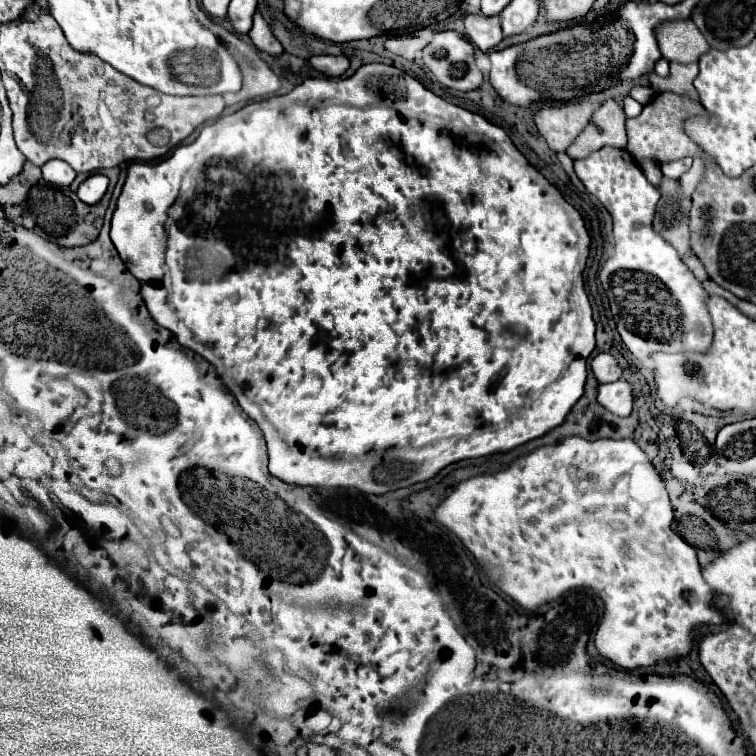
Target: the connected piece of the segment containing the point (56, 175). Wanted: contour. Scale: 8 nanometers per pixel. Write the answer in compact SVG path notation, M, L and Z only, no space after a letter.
M52 159L48 161L44 167L42 167L42 175L48 183L54 183L54 185L70 185L76 177L74 169L70 169L64 161L60 159Z

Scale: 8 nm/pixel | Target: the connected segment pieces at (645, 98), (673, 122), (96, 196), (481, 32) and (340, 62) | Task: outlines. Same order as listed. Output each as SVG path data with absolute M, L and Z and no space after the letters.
M640 85L630 91L630 97L636 99L640 105L646 105L652 99L652 95L654 95L654 91L650 87L640 87Z
M658 93L638 117L626 119L626 131L628 131L628 151L638 160L643 158L656 159L658 163L674 159L678 155L692 155L702 157L702 151L698 151L698 145L694 145L690 139L686 139L686 133L682 133L682 121L690 115L702 113L702 107L698 101L690 99L688 95L678 93Z
M90 175L80 187L78 187L78 197L86 205L94 205L102 199L102 195L108 189L108 177L106 175Z
M466 15L464 31L466 31L466 37L484 53L502 41L502 29L500 29L498 15L492 15L492 17Z
M334 55L310 57L308 63L314 69L318 69L322 75L326 75L326 77L340 77L348 69L348 65L350 65L350 61L344 55L340 55L340 57L334 57Z

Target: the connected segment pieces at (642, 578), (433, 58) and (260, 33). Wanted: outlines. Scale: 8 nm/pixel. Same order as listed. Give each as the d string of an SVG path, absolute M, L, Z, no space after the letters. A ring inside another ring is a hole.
M564 437L560 443L538 447L538 449L534 449L532 453L528 453L524 457L526 459L522 459L520 463L516 459L514 463L510 463L506 469L502 469L498 473L476 475L476 477L470 477L470 479L462 481L434 511L436 523L444 525L452 535L456 535L462 541L464 549L482 567L486 577L500 591L508 593L524 611L534 612L541 605L558 599L562 593L566 593L570 589L582 589L582 587L590 589L592 593L596 593L602 599L602 605L604 605L604 615L602 615L598 631L594 635L596 653L602 655L604 659L612 661L614 665L627 670L637 667L652 667L658 661L682 659L692 651L694 635L696 635L700 625L728 623L728 619L712 605L712 589L702 577L700 563L698 563L698 557L696 557L696 549L690 547L672 529L674 511L672 511L668 493L664 489L664 481L660 479L658 471L654 469L654 465L648 461L646 453L636 445L634 439L596 439L596 441L588 441L588 439L582 439L582 437ZM528 469L530 469L530 479L520 479Z
M456 31L436 33L422 49L422 61L450 89L472 91L482 83L482 73L474 65L474 45Z
M260 13L254 15L254 25L250 29L250 39L252 39L252 45L258 49L258 51L264 51L272 57L278 57L282 53L282 45L274 39L270 27L266 25L266 21L262 19Z

